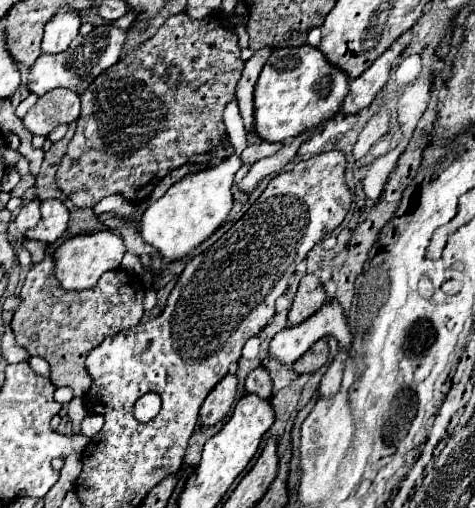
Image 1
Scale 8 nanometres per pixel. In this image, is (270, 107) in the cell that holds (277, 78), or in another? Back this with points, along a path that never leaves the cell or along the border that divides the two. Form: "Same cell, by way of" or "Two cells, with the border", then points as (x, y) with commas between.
Same cell, by way of (274, 95)

